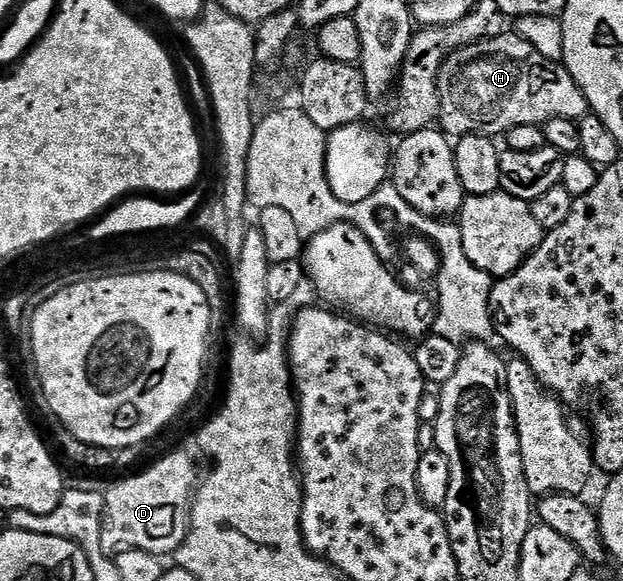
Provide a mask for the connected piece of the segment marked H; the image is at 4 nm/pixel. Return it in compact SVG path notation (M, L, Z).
M516 32L484 38L474 46L454 50L442 64L435 85L441 100L436 121L440 129L454 139L468 134L501 136L519 124L544 127L545 123L553 118L580 120L582 116L590 113L589 102L583 96L579 84L575 84L571 72L567 72L561 62L552 62L547 60L547 56L535 52L535 48L531 48L531 44L527 44L527 40L520 38Z

